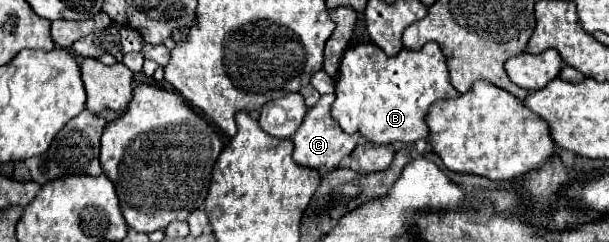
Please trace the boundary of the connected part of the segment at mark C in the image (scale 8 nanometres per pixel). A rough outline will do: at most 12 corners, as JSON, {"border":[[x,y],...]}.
{"border":[[322,95],[294,133],[294,161],[336,169],[358,145]]}

